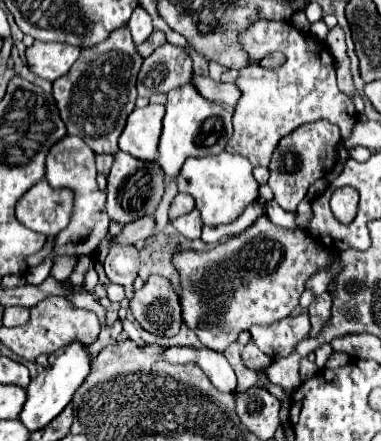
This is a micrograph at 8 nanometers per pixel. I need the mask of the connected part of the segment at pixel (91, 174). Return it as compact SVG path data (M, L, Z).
M64 136L60 142L52 146L52 150L46 156L46 180L52 188L70 188L74 190L74 216L72 222L66 226L64 232L56 236L54 252L36 268L30 268L26 274L28 284L42 284L50 276L52 260L60 254L72 254L72 256L92 256L96 252L96 246L100 240L108 236L108 224L110 218L106 214L106 194L98 190L96 184L96 166L94 166L94 154L88 150L88 146L76 138L76 136Z

